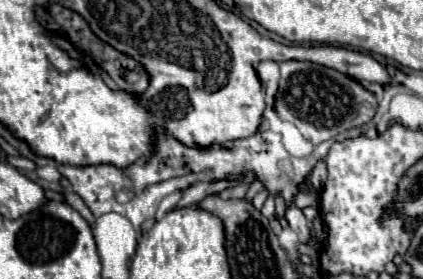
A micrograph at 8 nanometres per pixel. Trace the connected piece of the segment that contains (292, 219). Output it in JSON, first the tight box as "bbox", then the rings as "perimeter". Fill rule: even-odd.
{"bbox":[285,207,311,243],"perimeter":[[[291,207],[291,209],[287,209],[285,217],[289,221],[289,227],[297,233],[299,243],[309,243],[311,241],[311,227],[309,227],[305,215],[301,213],[301,209],[299,207]]]}

